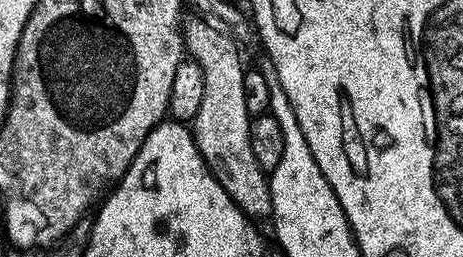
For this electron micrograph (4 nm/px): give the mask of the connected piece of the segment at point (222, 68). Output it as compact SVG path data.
M193 17L183 27L185 49L203 73L203 101L199 113L193 118L191 130L203 161L219 185L250 220L268 220L273 214L269 180L261 170L251 149L249 136L249 99L245 96L245 71L241 68L241 55L236 43L217 27L200 17Z

